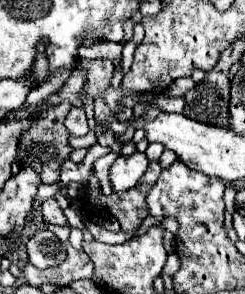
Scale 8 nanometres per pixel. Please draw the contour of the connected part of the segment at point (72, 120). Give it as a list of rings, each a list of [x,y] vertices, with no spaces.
[[[71,108],[69,116],[65,118],[65,126],[71,136],[85,136],[89,132],[89,128],[87,128],[87,116],[85,116],[83,108]]]

